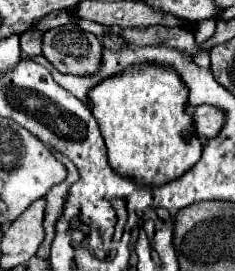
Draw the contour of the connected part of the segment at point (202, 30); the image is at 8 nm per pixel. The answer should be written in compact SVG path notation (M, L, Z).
M203 20L195 26L195 38L199 38L199 42L205 42L205 38L211 38L215 30L215 20Z

